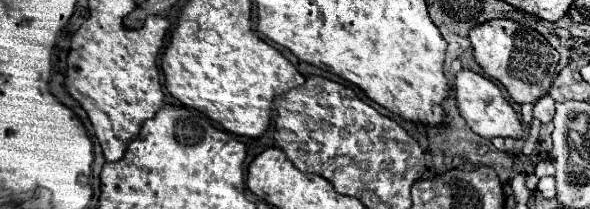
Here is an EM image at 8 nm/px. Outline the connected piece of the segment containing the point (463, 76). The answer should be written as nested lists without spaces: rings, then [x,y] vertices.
[[[460,70],[456,74],[456,106],[462,118],[478,136],[484,136],[488,140],[524,136],[522,120],[514,112],[514,108],[508,104],[508,100],[502,96],[502,90],[490,78],[484,78],[472,70]]]

